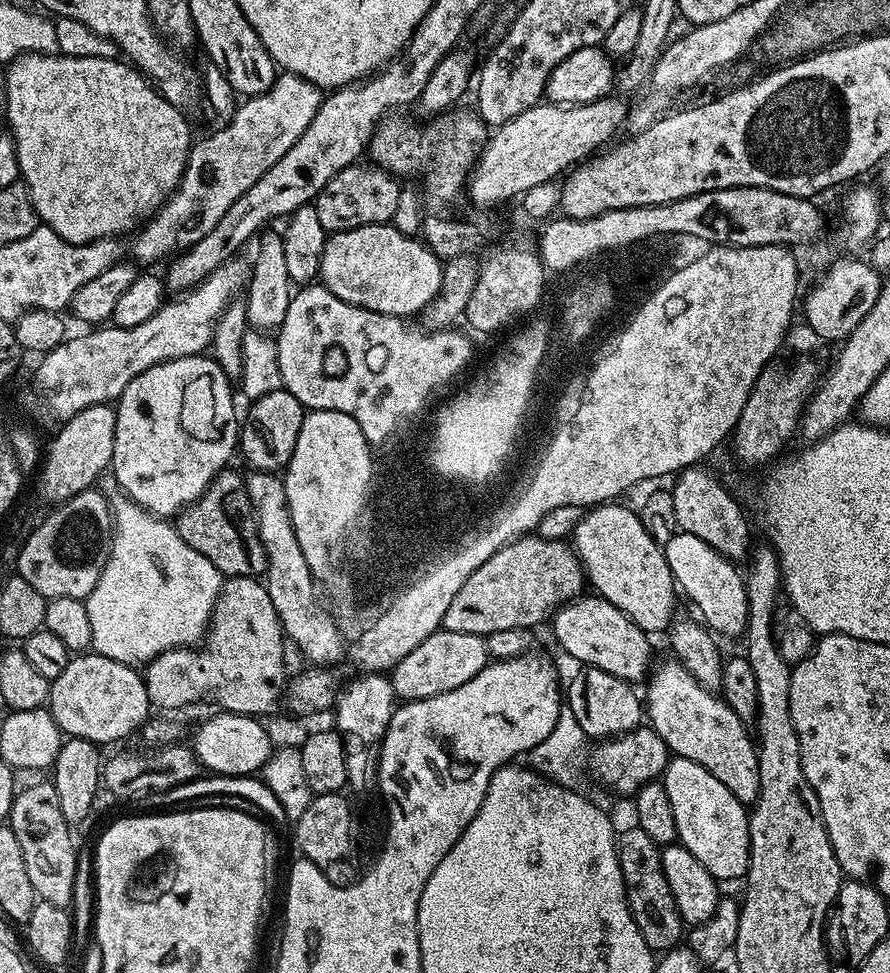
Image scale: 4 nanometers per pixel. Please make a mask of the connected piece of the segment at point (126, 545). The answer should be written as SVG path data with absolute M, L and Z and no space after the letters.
M123 494L113 495L110 503L114 525L112 549L98 578L98 586L94 586L86 601L86 614L90 614L91 651L97 656L114 658L114 662L144 666L171 648L199 645L208 631L208 621L212 619L216 597L220 594L220 571L210 558L202 558L198 550L186 546L167 519L147 512Z

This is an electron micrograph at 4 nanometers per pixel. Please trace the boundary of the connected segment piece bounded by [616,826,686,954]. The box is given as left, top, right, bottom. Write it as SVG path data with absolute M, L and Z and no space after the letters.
M638 826L631 827L625 832L623 829L616 841L616 853L622 866L622 878L626 886L626 898L634 922L642 938L646 938L646 946L650 946L653 953L663 954L681 943L686 925L678 914L678 902L674 902L670 882L666 882L666 873L662 870L661 845L656 844L654 838L646 834L646 830Z

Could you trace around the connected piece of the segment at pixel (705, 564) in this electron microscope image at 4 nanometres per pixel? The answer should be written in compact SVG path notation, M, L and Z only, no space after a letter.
M673 531L668 541L663 541L664 557L672 571L672 579L679 591L692 599L699 619L712 629L717 637L745 635L748 627L748 585L735 563L727 560L714 546L694 538L694 534Z

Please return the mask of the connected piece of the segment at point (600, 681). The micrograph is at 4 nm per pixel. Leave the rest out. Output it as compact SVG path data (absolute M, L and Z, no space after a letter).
M587 666L579 671L569 684L567 681L566 707L574 710L574 718L578 718L578 726L582 726L585 737L611 738L641 727L642 696L632 689L635 687L629 681L614 678L614 674L606 674L606 670Z

